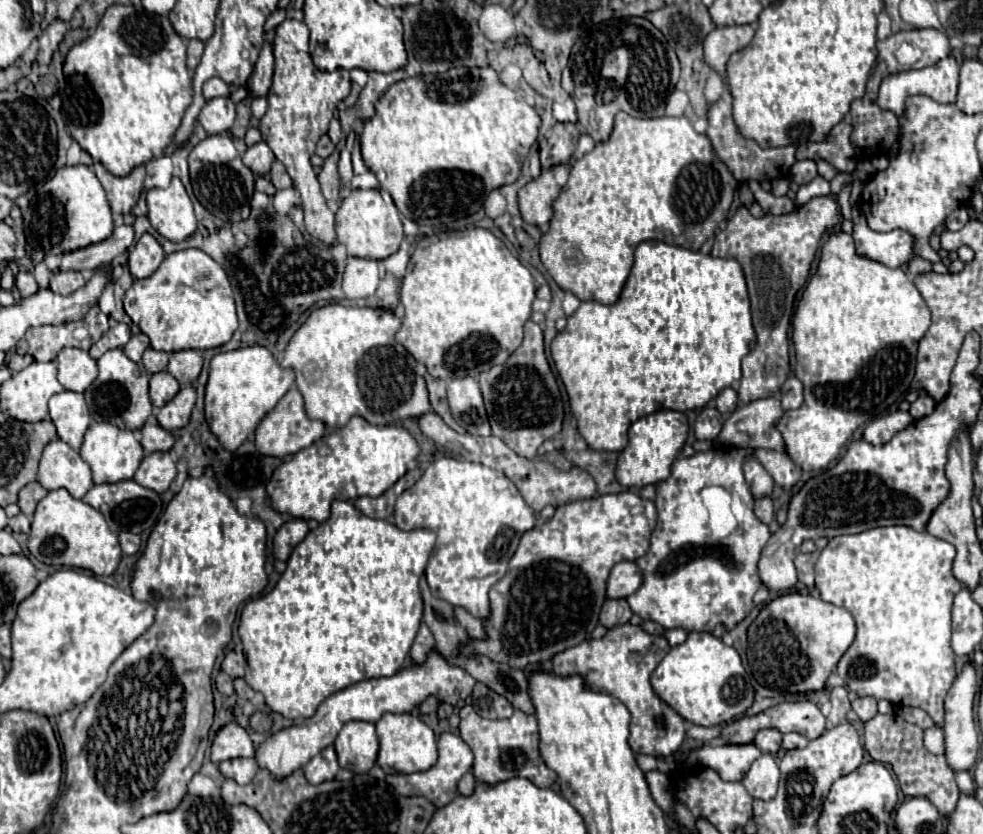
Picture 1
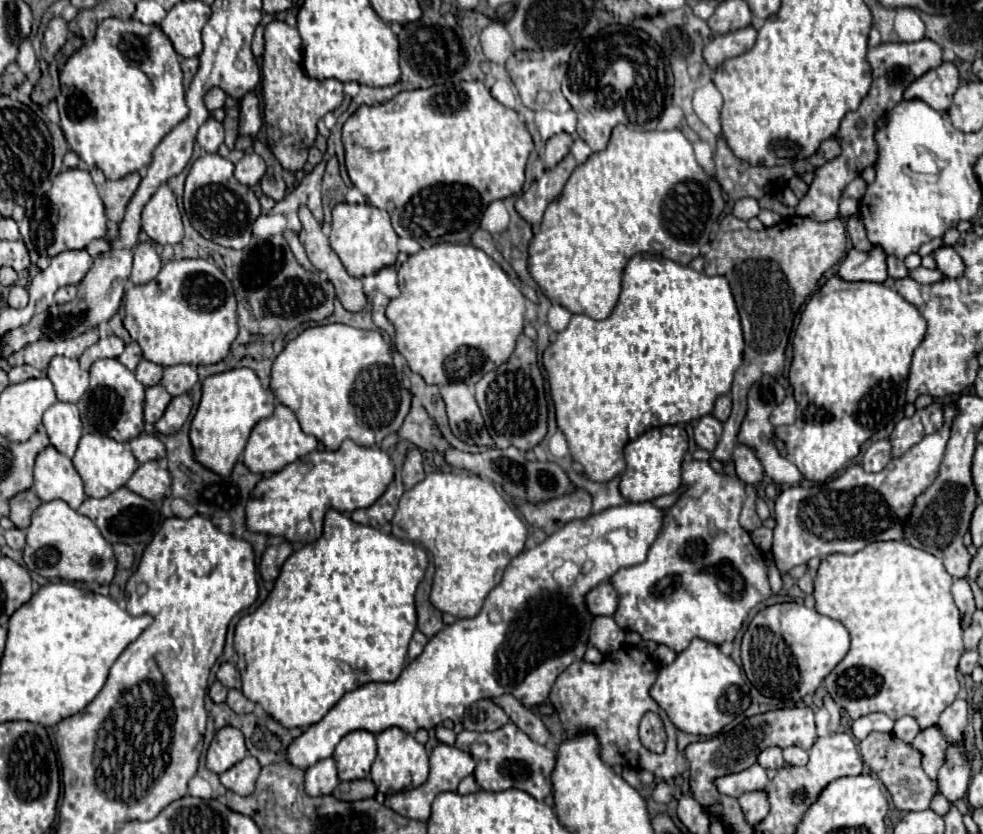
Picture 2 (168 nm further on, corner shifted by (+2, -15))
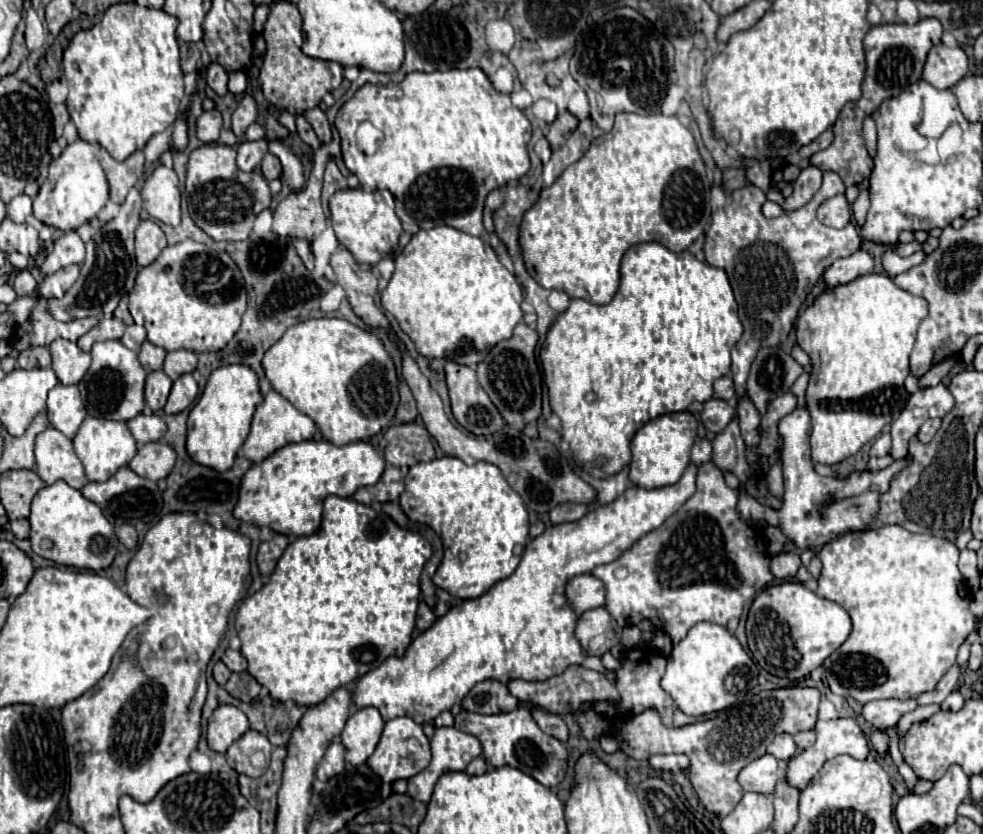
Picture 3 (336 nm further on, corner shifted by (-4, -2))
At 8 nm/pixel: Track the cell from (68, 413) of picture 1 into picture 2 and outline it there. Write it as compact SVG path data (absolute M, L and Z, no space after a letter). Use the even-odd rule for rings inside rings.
M55 402L43 414L43 426L49 434L51 444L61 454L73 458L73 454L77 450L77 444L81 440L81 430L83 430L79 408L75 404Z

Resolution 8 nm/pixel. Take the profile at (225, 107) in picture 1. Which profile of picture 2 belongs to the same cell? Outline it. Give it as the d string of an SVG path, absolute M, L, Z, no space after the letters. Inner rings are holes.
M213 116L199 128L197 132L197 142L203 150L207 152L217 152L217 148L223 144L223 136L225 136L225 130L223 130L223 124L217 122Z

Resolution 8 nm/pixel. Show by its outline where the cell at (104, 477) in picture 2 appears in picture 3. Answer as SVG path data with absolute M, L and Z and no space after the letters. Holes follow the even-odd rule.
M87 417L81 423L77 435L73 437L73 447L85 467L85 477L89 481L109 479L117 469L125 467L137 453L135 439L123 421L111 421L111 419L99 419L99 417Z

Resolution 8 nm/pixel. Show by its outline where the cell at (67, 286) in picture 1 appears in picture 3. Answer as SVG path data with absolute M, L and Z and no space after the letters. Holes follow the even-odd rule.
M69 265L63 267L61 271L55 271L53 275L43 277L43 281L37 285L37 297L43 299L63 297L65 291L77 281L77 277L79 277L79 265Z

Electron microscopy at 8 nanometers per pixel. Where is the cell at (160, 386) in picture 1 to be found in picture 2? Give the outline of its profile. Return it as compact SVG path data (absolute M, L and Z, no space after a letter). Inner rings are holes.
M161 384L149 386L145 390L145 422L155 424L163 416L169 402L171 402L171 394Z

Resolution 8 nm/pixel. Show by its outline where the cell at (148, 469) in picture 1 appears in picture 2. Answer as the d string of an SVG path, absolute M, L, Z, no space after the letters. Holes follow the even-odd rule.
M145 462L137 468L137 472L131 476L131 480L127 482L127 488L131 488L131 492L151 500L151 502L159 502L165 498L169 486L171 486L171 476L169 472L159 464L159 462Z

